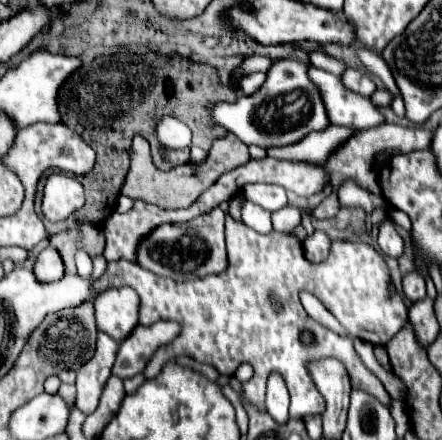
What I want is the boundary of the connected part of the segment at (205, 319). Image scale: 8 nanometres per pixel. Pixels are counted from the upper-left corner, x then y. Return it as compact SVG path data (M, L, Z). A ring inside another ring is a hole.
M226 215L226 245L230 265L220 275L178 283L142 269L138 263L120 259L110 261L106 273L96 281L98 293L102 291L102 283L132 287L140 295L142 325L152 325L160 319L182 325L182 335L174 343L156 351L144 371L146 379L156 377L170 359L180 355L186 355L198 363L208 363L216 367L220 375L230 377L242 363L250 363L254 367L254 377L242 385L244 395L254 405L264 409L266 381L272 373L278 373L282 375L290 393L290 417L302 419L306 415L318 415L326 409L322 395L310 381L306 363L310 359L336 357L346 365L346 371L352 377L352 387L378 397L378 401L382 401L386 407L392 403L380 379L368 371L356 355L352 337L340 337L314 321L304 311L298 297L302 289L314 293L322 305L326 305L326 309L338 317L350 335L384 347L406 325L408 311L404 299L398 293L390 293L390 269L384 257L372 245L360 243L360 249L342 249L342 259L326 259L320 265L314 265L304 257L302 245L292 233L272 231L268 235L260 235L244 223L236 223L230 215ZM272 243L282 243L282 261L276 259ZM270 293L280 297L280 313L272 309L268 301ZM302 331L314 335L312 345L302 343Z

